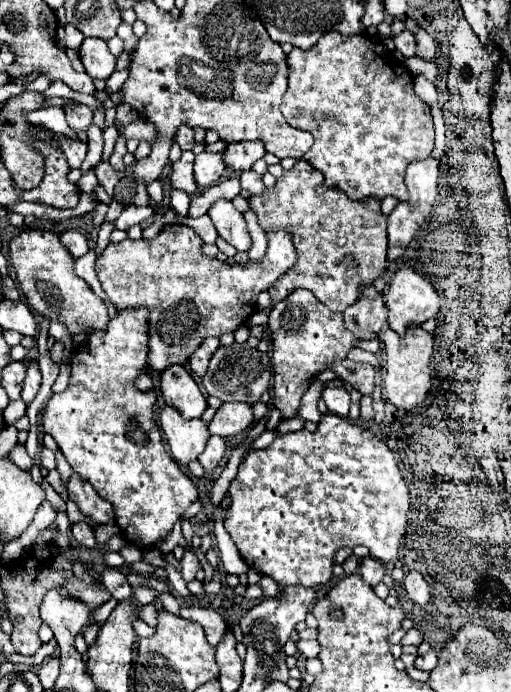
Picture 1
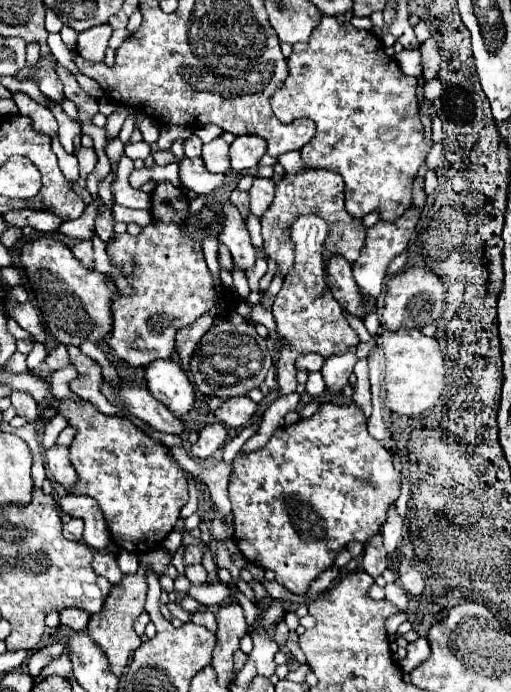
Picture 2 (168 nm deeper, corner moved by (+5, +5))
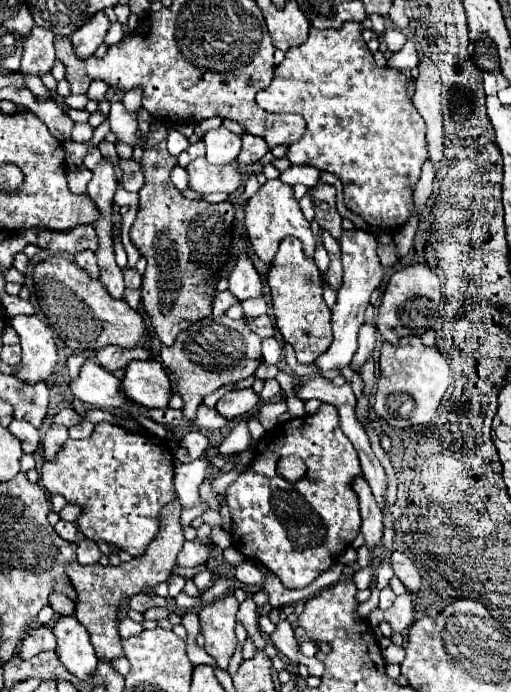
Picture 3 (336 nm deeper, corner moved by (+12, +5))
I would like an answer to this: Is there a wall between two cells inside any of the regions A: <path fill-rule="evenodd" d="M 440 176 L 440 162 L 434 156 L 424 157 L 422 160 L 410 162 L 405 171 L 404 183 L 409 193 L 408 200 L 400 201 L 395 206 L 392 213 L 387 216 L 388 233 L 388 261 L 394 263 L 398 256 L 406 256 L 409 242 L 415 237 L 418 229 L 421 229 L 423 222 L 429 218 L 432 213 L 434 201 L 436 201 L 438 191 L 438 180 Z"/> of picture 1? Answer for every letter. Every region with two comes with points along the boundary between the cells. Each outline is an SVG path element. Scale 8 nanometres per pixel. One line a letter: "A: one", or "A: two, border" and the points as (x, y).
A: one

